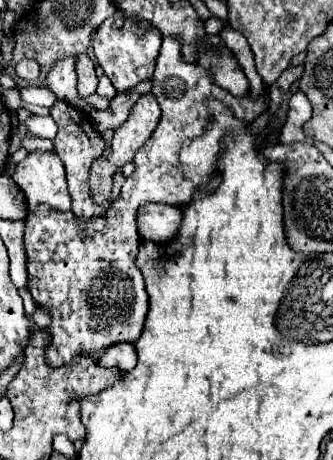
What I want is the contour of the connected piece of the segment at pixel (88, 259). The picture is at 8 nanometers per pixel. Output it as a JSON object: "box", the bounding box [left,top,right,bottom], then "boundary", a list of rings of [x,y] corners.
{"box":[24,39,268,367],"boundary":[[[162,39],[160,55],[156,59],[156,71],[152,75],[152,93],[158,99],[162,107],[162,117],[140,151],[134,155],[134,173],[126,177],[126,183],[122,185],[122,191],[118,199],[110,203],[104,215],[92,217],[92,219],[78,219],[72,211],[50,211],[50,207],[36,207],[34,213],[26,217],[26,229],[24,229],[24,245],[26,245],[26,257],[28,257],[28,291],[38,307],[42,307],[46,313],[50,313],[52,323],[46,327],[50,333],[52,343],[46,349],[46,365],[48,367],[62,367],[68,361],[72,361],[76,355],[90,355],[94,351],[102,351],[116,343],[136,343],[136,339],[142,333],[142,325],[146,321],[148,311],[148,295],[144,289],[144,279],[140,269],[136,267],[136,255],[140,247],[140,235],[136,229],[136,211],[144,203],[168,203],[180,207],[182,203],[190,201],[190,195],[194,193],[194,185],[188,183],[188,179],[178,171],[178,153],[180,153],[180,141],[186,137],[198,137],[204,133],[204,129],[210,123],[210,111],[206,107],[208,99],[224,101],[238,119],[252,123],[254,117],[268,111],[266,97],[268,87],[264,87],[264,93],[258,95],[258,99],[252,99],[250,93],[242,97],[232,97],[230,91],[220,89],[220,85],[208,75],[208,69],[200,67],[198,63],[186,63],[180,51],[180,43],[176,39]]]}

